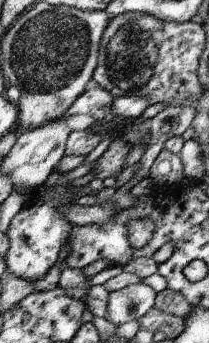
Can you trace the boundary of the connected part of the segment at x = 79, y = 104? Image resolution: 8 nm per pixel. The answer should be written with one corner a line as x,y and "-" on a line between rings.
100,86
90,87
84,90
76,101
66,111
68,115
91,115
96,121
106,121
113,119
114,115
111,111
111,105
114,97
109,91
102,89

